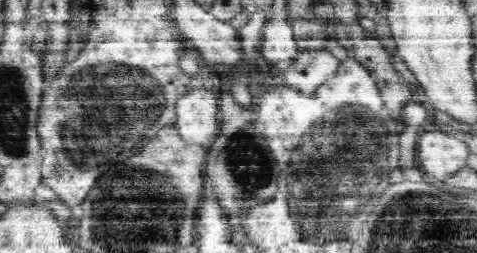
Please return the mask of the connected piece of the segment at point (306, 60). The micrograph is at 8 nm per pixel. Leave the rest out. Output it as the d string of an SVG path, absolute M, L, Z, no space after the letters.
M303 50L288 71L283 72L285 85L292 84L303 92L311 92L317 84L337 72L339 66L341 60L329 50Z

